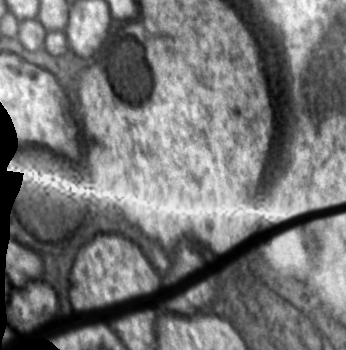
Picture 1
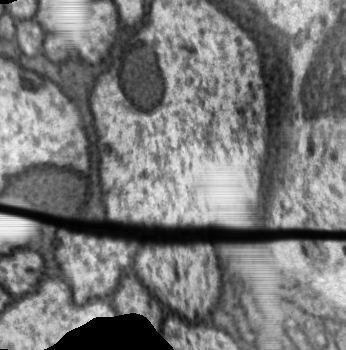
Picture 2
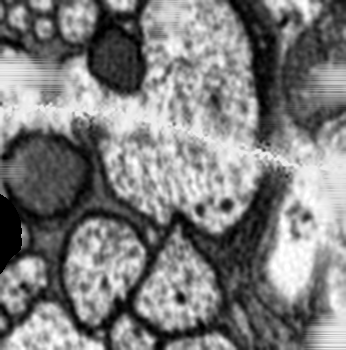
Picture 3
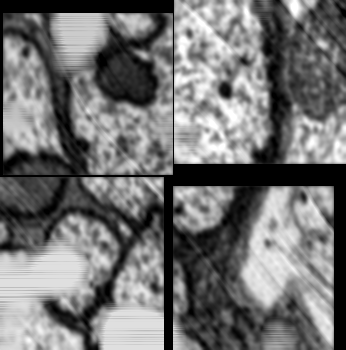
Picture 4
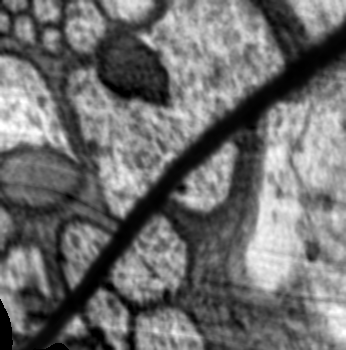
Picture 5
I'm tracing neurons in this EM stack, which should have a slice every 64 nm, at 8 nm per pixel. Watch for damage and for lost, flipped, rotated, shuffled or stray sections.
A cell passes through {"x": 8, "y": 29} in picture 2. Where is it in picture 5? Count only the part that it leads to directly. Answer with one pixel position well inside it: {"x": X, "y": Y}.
{"x": 0, "y": 22}

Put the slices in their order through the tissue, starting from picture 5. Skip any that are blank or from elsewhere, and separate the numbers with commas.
5, 4, 3, 1, 2

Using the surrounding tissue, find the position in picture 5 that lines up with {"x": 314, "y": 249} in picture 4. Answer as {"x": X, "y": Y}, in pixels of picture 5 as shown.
{"x": 320, "y": 217}

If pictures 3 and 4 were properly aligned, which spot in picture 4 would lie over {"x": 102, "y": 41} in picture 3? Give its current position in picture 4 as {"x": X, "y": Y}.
{"x": 114, "y": 62}

